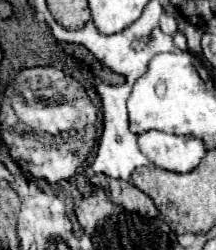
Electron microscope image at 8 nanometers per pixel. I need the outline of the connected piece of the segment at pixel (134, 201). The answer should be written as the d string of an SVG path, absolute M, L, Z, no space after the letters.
M98 173L93 176L93 184L102 186L110 196L110 200L117 204L123 205L127 211L139 213L143 217L157 217L159 211L153 203L153 199L149 195L145 195L141 189L137 189L131 183L125 183L120 179L113 179L103 173Z

